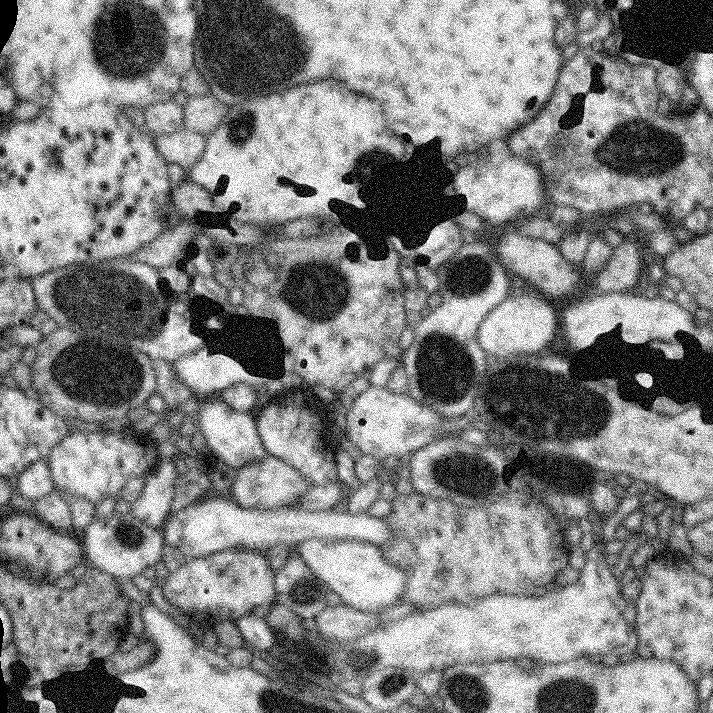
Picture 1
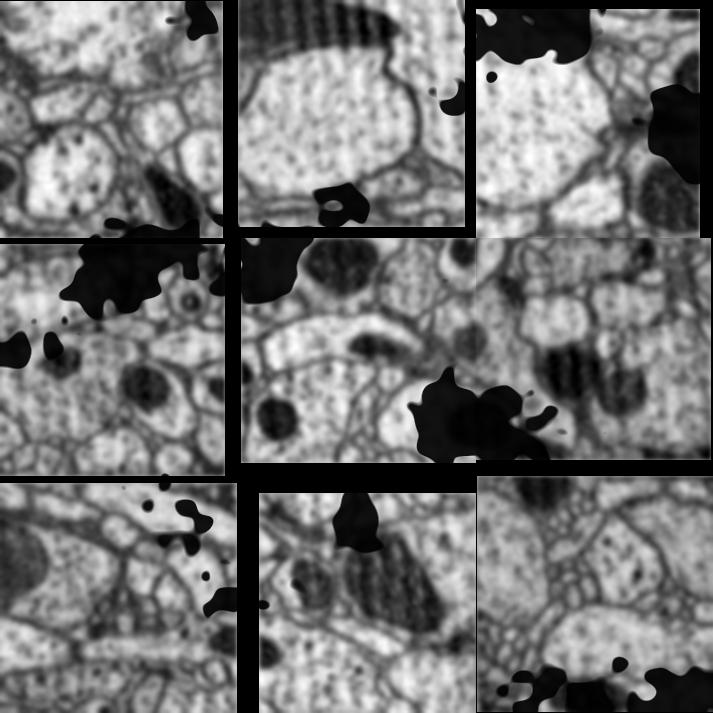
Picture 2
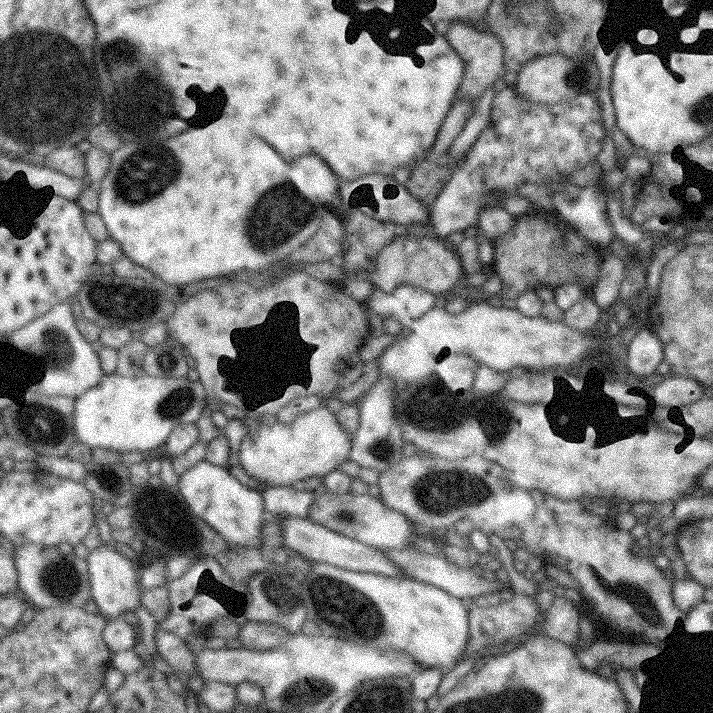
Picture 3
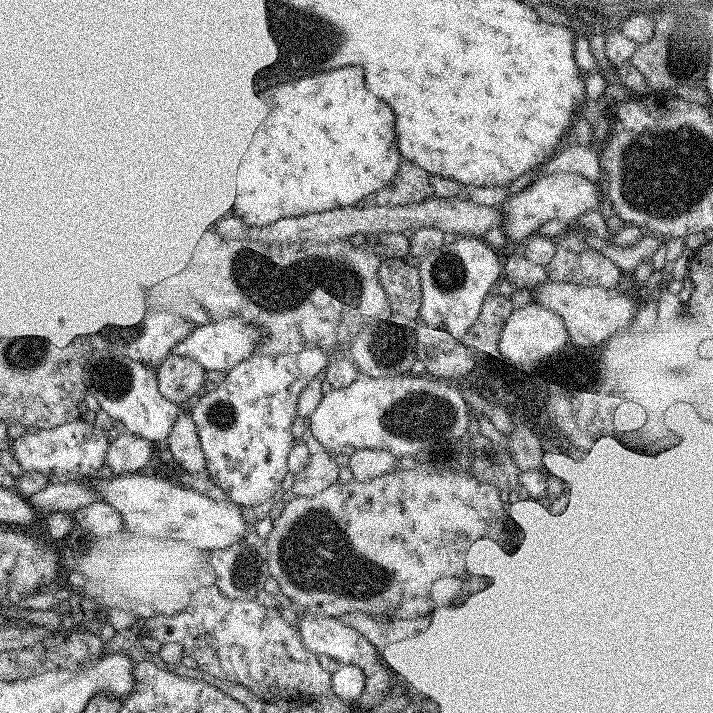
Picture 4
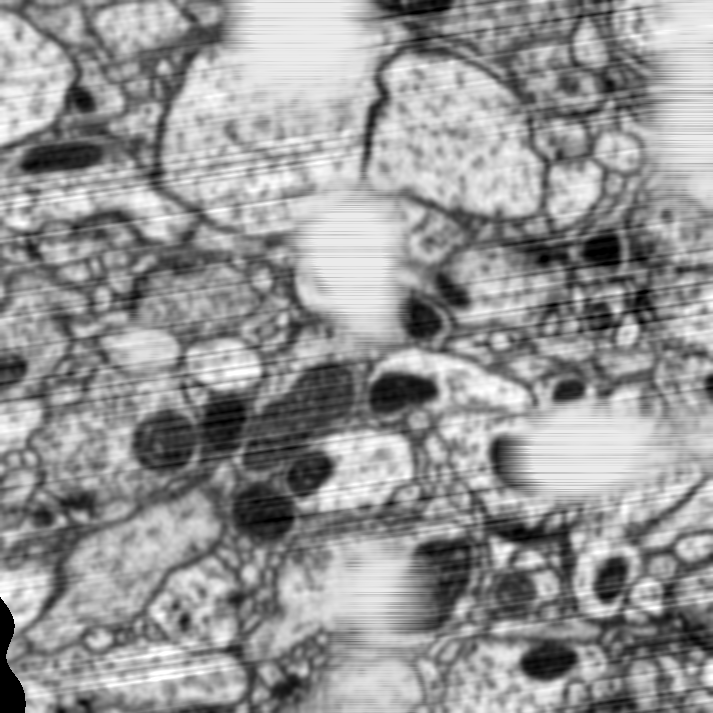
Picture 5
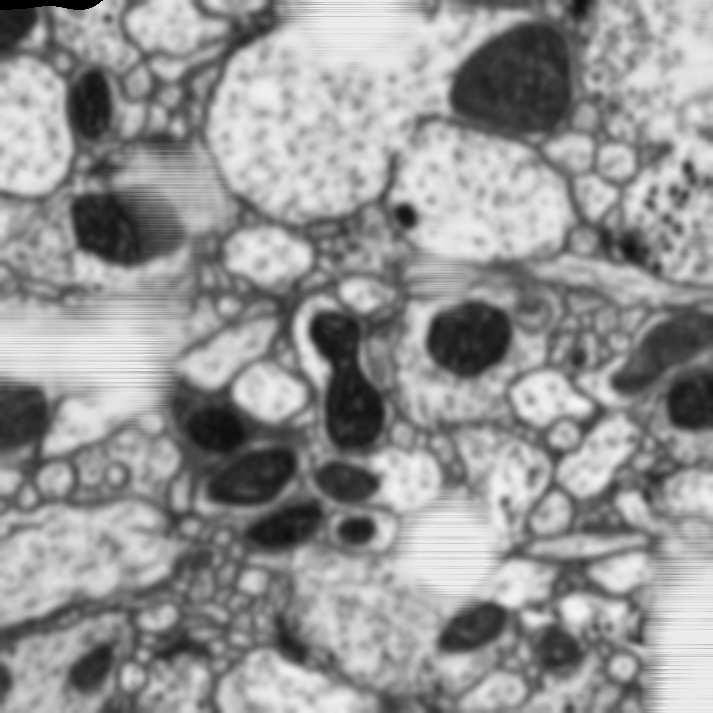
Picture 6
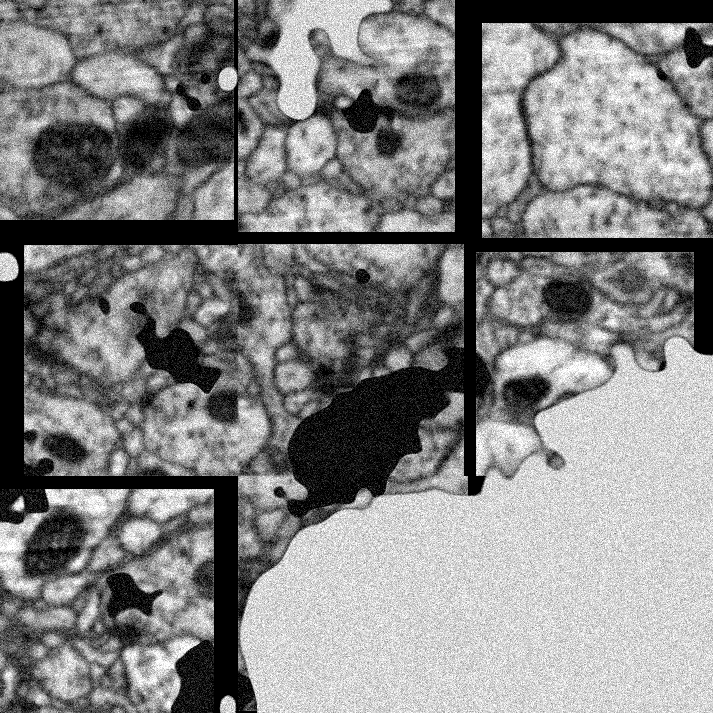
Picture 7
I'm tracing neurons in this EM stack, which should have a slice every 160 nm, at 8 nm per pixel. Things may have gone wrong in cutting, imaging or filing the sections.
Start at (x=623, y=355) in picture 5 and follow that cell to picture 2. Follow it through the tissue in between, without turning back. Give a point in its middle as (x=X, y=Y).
(x=121, y=324)

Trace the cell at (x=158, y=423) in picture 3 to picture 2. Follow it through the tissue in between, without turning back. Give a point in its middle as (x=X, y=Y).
(x=379, y=337)

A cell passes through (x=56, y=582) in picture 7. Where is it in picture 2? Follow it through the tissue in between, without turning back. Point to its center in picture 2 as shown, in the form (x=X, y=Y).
(x=140, y=576)

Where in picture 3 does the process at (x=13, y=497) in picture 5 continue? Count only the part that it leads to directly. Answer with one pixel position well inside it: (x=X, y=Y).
(x=677, y=392)

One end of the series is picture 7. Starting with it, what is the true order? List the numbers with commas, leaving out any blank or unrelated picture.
7, 5, 2, 4, 6, 1, 3

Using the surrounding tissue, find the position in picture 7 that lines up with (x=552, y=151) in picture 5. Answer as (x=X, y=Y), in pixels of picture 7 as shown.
(x=240, y=372)

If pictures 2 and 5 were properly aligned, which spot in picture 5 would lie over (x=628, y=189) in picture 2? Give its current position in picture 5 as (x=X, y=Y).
(x=163, y=205)

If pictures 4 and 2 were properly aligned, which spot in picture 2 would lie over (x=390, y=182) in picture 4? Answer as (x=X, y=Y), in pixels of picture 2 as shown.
(x=384, y=164)

